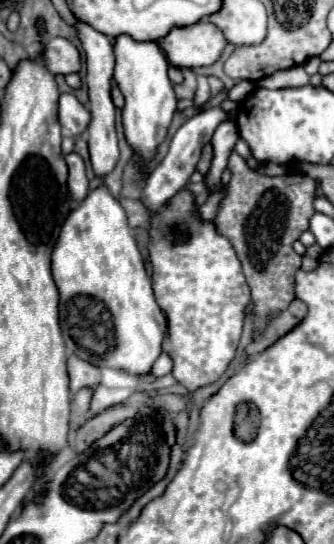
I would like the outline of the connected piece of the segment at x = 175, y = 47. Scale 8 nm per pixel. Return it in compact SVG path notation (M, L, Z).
M200 20L190 26L172 28L160 40L168 62L176 68L198 68L214 64L226 46L224 34L210 22Z

